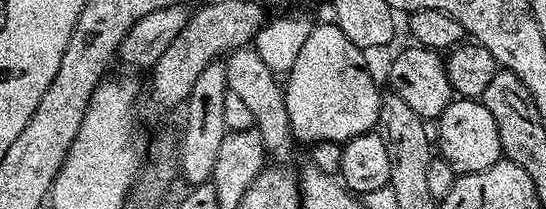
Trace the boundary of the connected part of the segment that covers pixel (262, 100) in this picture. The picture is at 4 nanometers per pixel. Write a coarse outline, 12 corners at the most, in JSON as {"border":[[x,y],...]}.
{"border":[[255,49],[223,64],[228,90],[254,113],[265,152],[294,136],[284,87]]}

